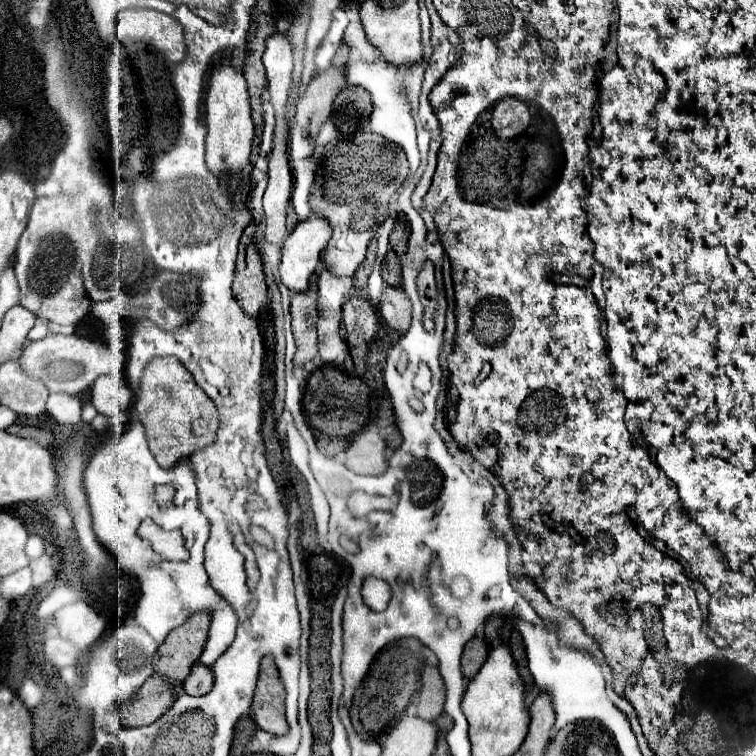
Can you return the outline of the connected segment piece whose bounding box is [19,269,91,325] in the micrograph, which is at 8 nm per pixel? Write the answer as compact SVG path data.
M69 269L69 281L65 281L65 289L61 293L49 293L49 297L25 297L19 293L19 303L35 313L35 317L59 323L59 325L75 325L89 313L89 297L83 287L83 277L77 269Z

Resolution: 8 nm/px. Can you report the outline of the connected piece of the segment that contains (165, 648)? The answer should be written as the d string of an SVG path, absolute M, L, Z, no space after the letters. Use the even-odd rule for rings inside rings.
M209 611L193 613L181 627L173 629L153 659L155 673L165 673L169 681L183 683L191 667L201 657L211 623Z

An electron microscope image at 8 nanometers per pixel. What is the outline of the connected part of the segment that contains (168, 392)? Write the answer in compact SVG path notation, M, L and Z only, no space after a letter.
M155 357L147 365L135 399L135 409L145 427L149 447L157 463L165 469L175 467L177 461L213 445L217 439L217 407L193 381L191 373L181 365L181 361L177 361L177 357Z

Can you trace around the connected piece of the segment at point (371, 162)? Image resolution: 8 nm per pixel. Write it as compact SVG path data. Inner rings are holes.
M357 133L349 143L337 143L335 149L321 159L319 167L311 209L321 213L333 227L333 237L323 251L321 261L333 275L349 277L363 263L375 229L389 217L389 197L409 175L409 161L403 149L389 143L385 137L377 133Z

